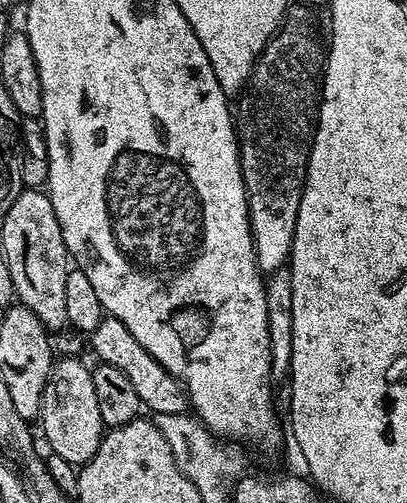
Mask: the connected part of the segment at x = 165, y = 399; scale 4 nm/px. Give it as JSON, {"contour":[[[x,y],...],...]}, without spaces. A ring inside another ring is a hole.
{"contour":[[[104,316],[101,324],[97,324],[97,328],[89,335],[89,350],[99,357],[98,361],[102,365],[117,368],[117,372],[123,373],[132,382],[140,403],[146,409],[148,406],[152,415],[188,413],[189,403],[183,383],[178,382],[169,372],[165,372],[165,368],[161,368],[161,364],[157,364],[157,360],[153,360],[153,356],[149,356],[149,352],[145,352],[145,348],[141,348],[137,340],[133,340],[133,332],[129,332],[129,328],[121,324],[121,320]]]}

